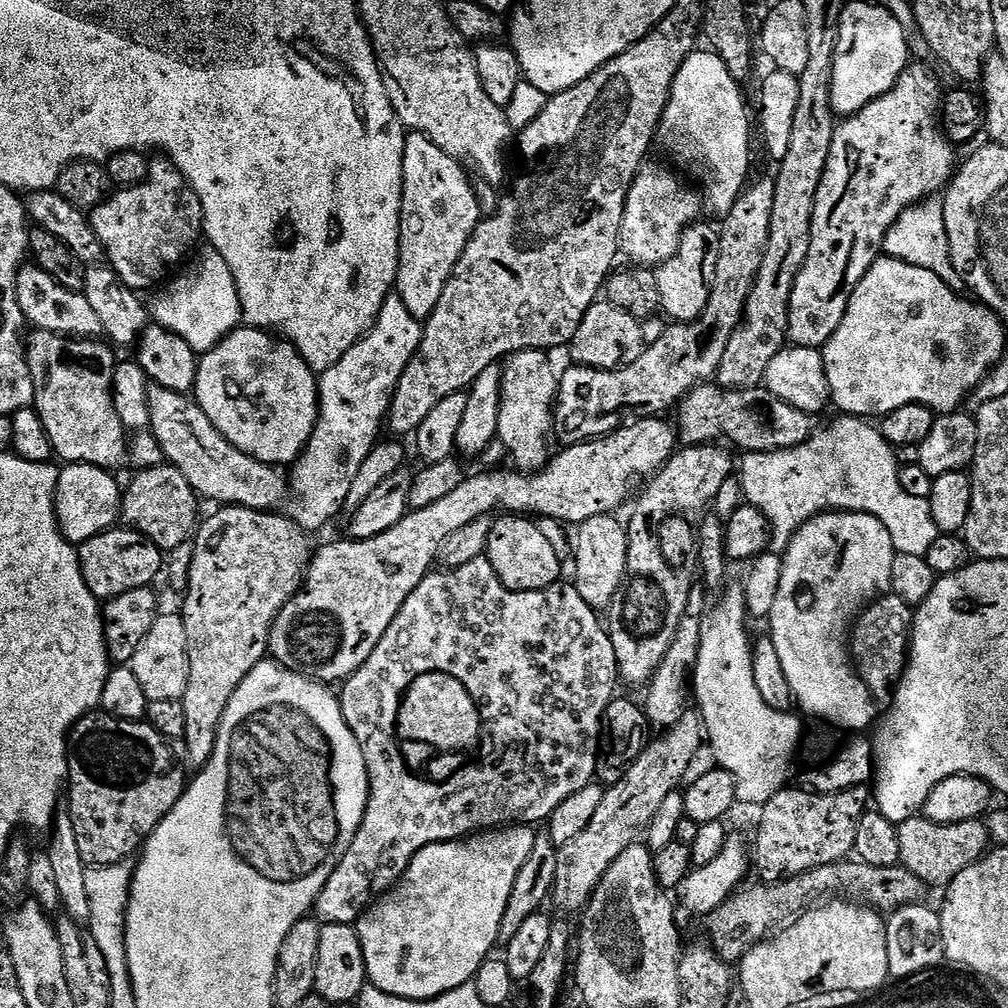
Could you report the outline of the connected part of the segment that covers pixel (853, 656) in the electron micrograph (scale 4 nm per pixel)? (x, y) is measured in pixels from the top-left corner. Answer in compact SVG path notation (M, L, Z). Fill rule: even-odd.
M885 594L879 600L871 601L856 617L850 633L850 659L869 693L884 692L888 687L891 689L904 675L913 615L913 609L902 598Z

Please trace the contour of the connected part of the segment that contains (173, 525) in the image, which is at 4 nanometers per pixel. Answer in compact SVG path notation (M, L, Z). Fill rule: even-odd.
M165 462L137 471L135 475L122 492L120 515L123 523L129 529L140 532L164 554L182 547L184 543L187 545L197 531L196 515L200 508L196 505L198 495L191 488L190 482L183 477L182 471L172 463Z

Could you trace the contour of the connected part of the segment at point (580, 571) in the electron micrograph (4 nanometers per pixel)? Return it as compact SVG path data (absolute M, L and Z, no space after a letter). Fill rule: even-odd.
M611 513L588 518L577 527L578 534L574 536L572 583L586 604L597 612L605 611L612 604L627 575L628 533L621 520L619 522L616 518Z

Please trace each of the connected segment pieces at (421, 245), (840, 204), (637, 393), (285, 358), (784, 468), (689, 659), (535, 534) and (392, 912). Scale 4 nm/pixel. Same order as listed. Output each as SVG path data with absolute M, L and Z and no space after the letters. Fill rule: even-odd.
M427 133L405 135L399 266L394 285L406 310L421 322L427 320L437 306L466 242L482 219L480 202L466 178L465 167L432 140L435 139Z
M915 64L905 68L898 82L882 98L870 102L853 116L843 117L836 125L830 158L826 158L826 170L814 202L810 250L790 294L788 340L795 347L823 349L842 322L858 282L862 282L866 270L881 255L888 228L908 208L935 197L954 175L954 148L938 123L942 91L935 78L922 65Z
M771 175L755 180L753 179L741 192L730 214L723 217L721 224L724 225L719 225L720 249L716 269L712 272L712 293L708 299L708 309L701 313L698 320L688 323L676 322L668 326L662 338L645 347L638 362L634 362L628 368L615 368L612 372L603 372L597 368L568 366L564 374L562 372L554 409L554 436L555 439L561 440L561 445L582 444L586 440L595 440L598 436L607 436L609 432L623 428L629 422L659 417L667 408L675 409L680 401L700 384L715 377L722 362L722 353L726 351L726 342L730 342L730 334L734 334L741 318L744 317L744 307L756 281L758 266L764 257L764 247L770 232L770 210L774 208L776 181Z
M240 326L199 357L194 400L210 422L238 450L271 466L291 466L304 453L320 416L317 373L292 344L251 326Z
M847 414L839 418L841 420L834 421L829 428L821 427L813 432L806 442L798 446L777 452L749 452L741 464L739 461L738 479L743 499L753 504L766 518L771 551L783 554L801 524L812 516L819 516L821 512L865 512L878 518L878 522L890 530L890 542L894 542L897 553L924 557L930 546L934 546L936 539L942 535L930 514L928 502L902 490L902 482L898 482L900 464L897 453L886 442L886 438L882 438L875 423Z
M693 586L688 595L688 605L682 614L682 622L678 622L678 630L674 630L674 638L666 649L664 660L656 667L656 672L646 685L648 697L642 700L642 707L648 716L648 723L653 729L667 730L678 722L678 718L689 707L690 685L692 675L698 662L698 646L701 645L702 622L706 615L704 608L705 589Z
M504 514L492 520L487 557L494 574L512 592L529 592L549 588L561 579L562 557L554 552L537 521L524 514Z
M501 826L465 836L463 840L444 840L441 844L431 844L418 850L418 854L414 854L414 858L408 863L408 869L404 871L404 875L400 877L396 887L391 892L381 896L371 906L365 908L360 913L360 919L354 925L362 946L362 954L366 962L371 987L407 1000L432 1000L436 996L441 996L458 986L469 983L479 967L493 955L492 947L497 947L502 918L506 914L506 906L510 902L514 882L518 878L526 858L530 858L530 850L534 850L537 835L537 829L532 826Z

